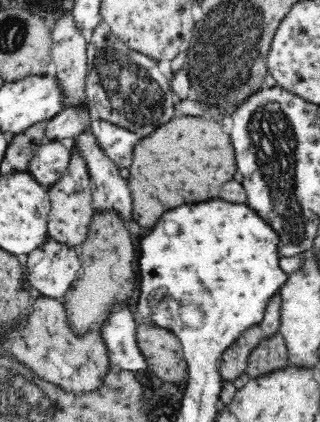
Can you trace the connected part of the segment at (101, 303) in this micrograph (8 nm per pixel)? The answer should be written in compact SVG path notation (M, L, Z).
M95 209L92 215L86 240L77 248L81 264L79 277L68 292L64 293L64 305L70 328L77 334L90 329L99 330L106 320L110 307L120 300L128 300L136 288L136 274L132 272L134 246L126 222L114 209Z

